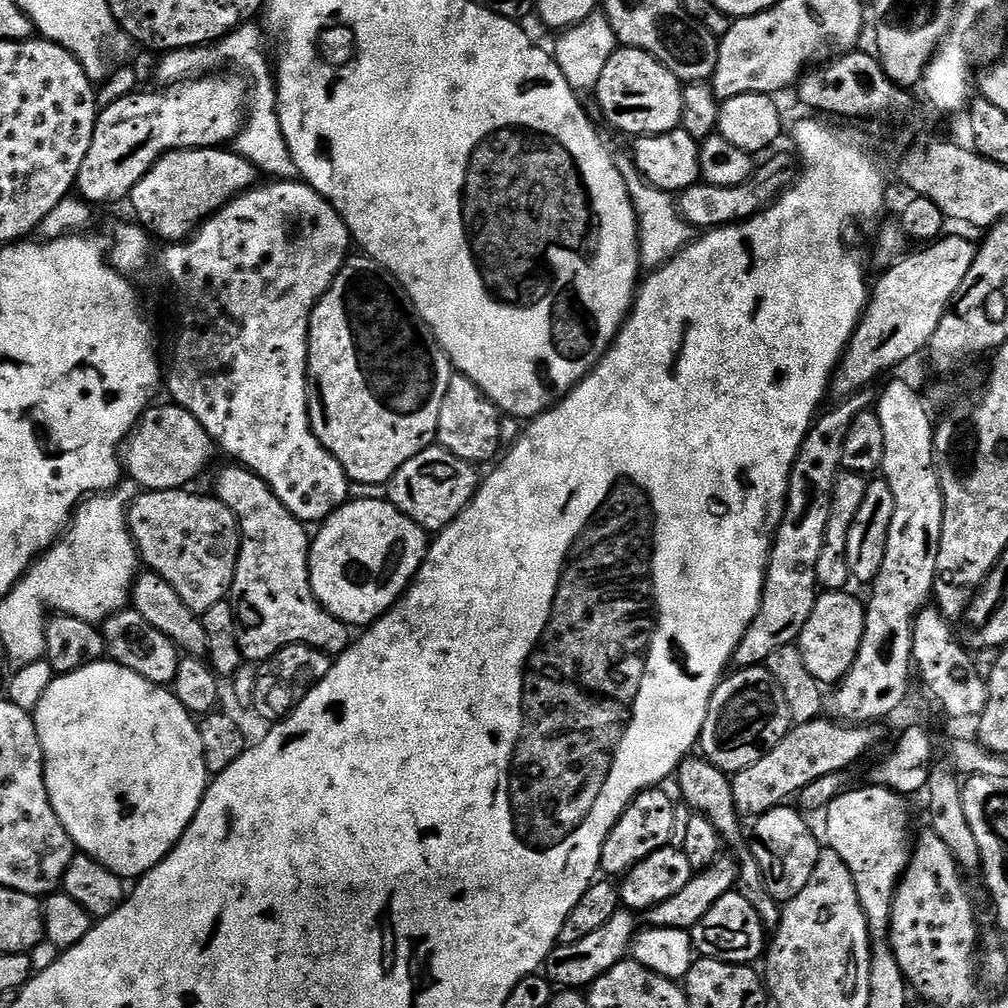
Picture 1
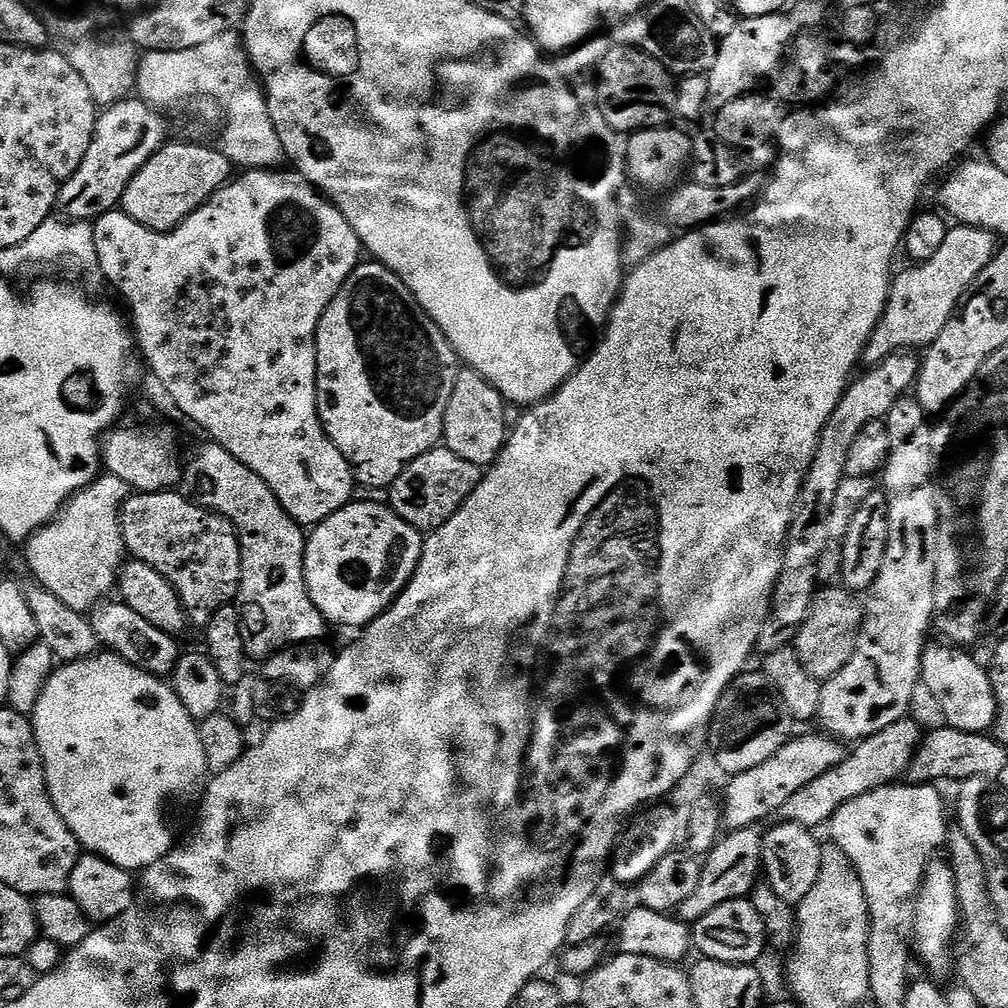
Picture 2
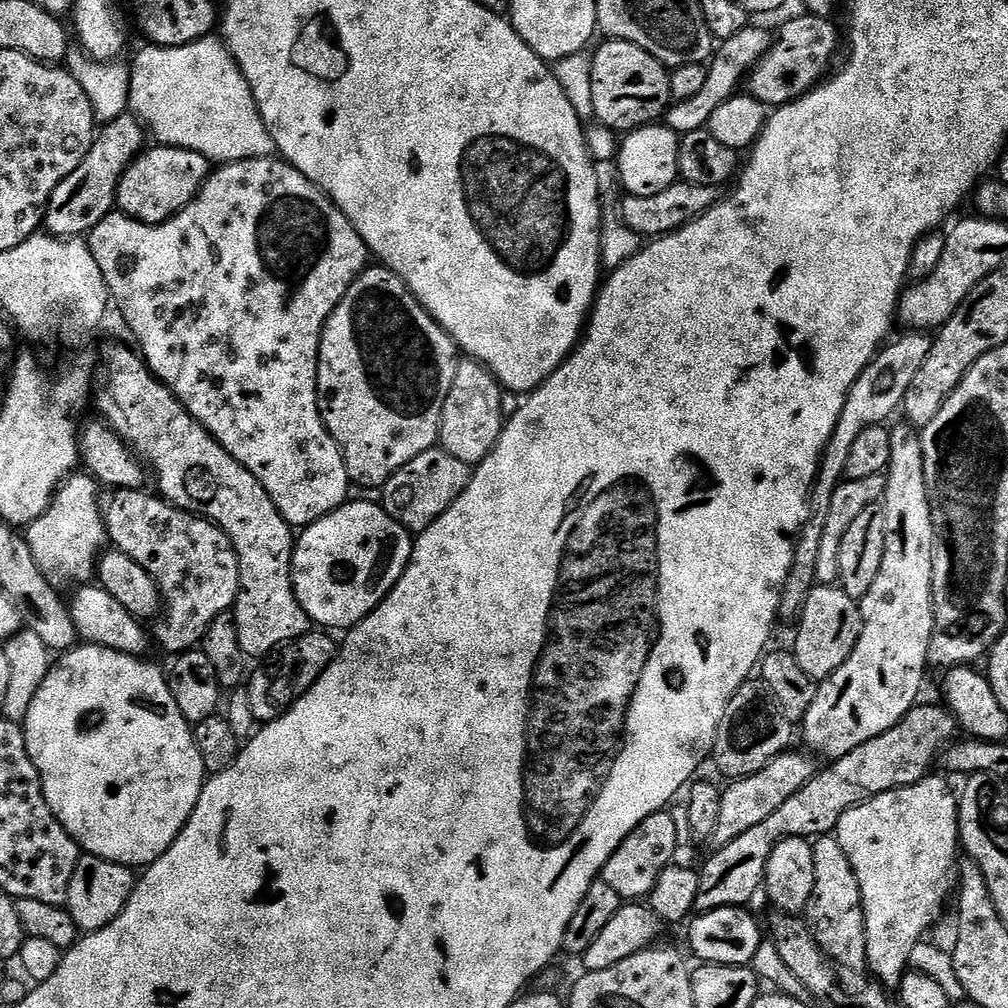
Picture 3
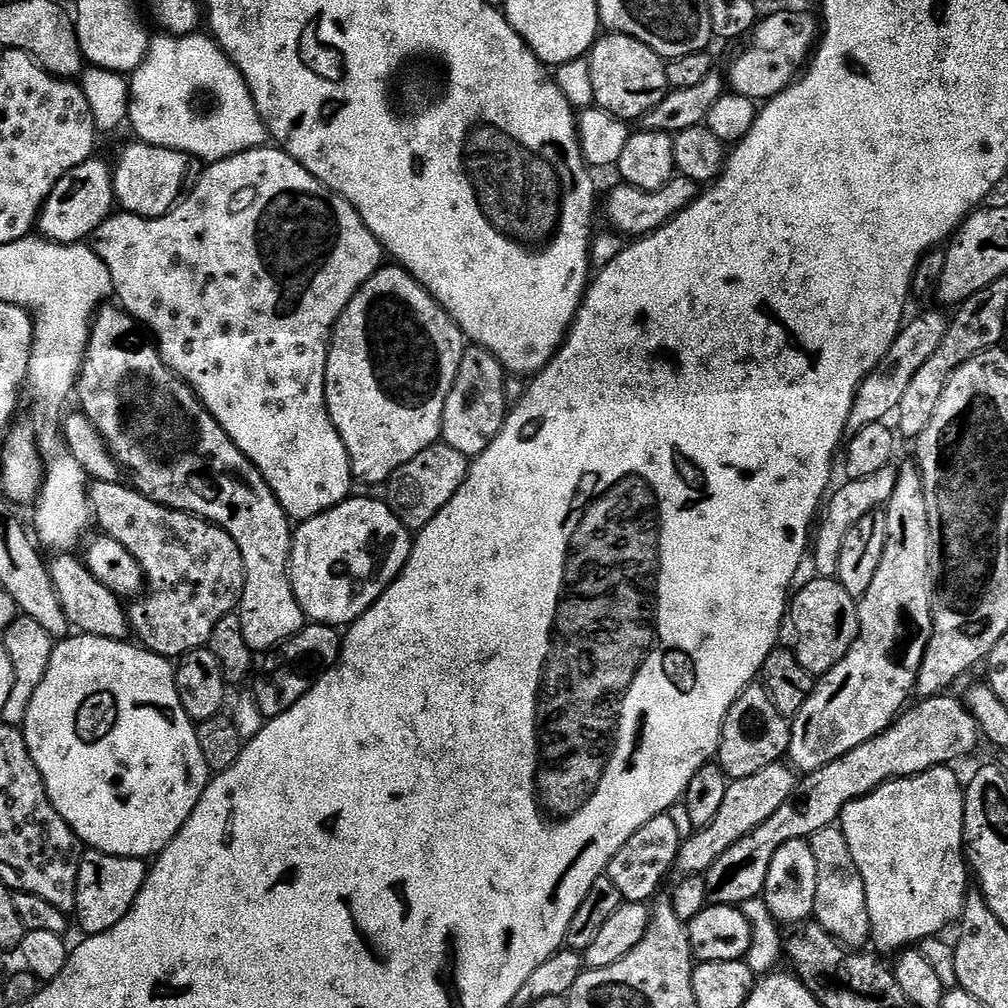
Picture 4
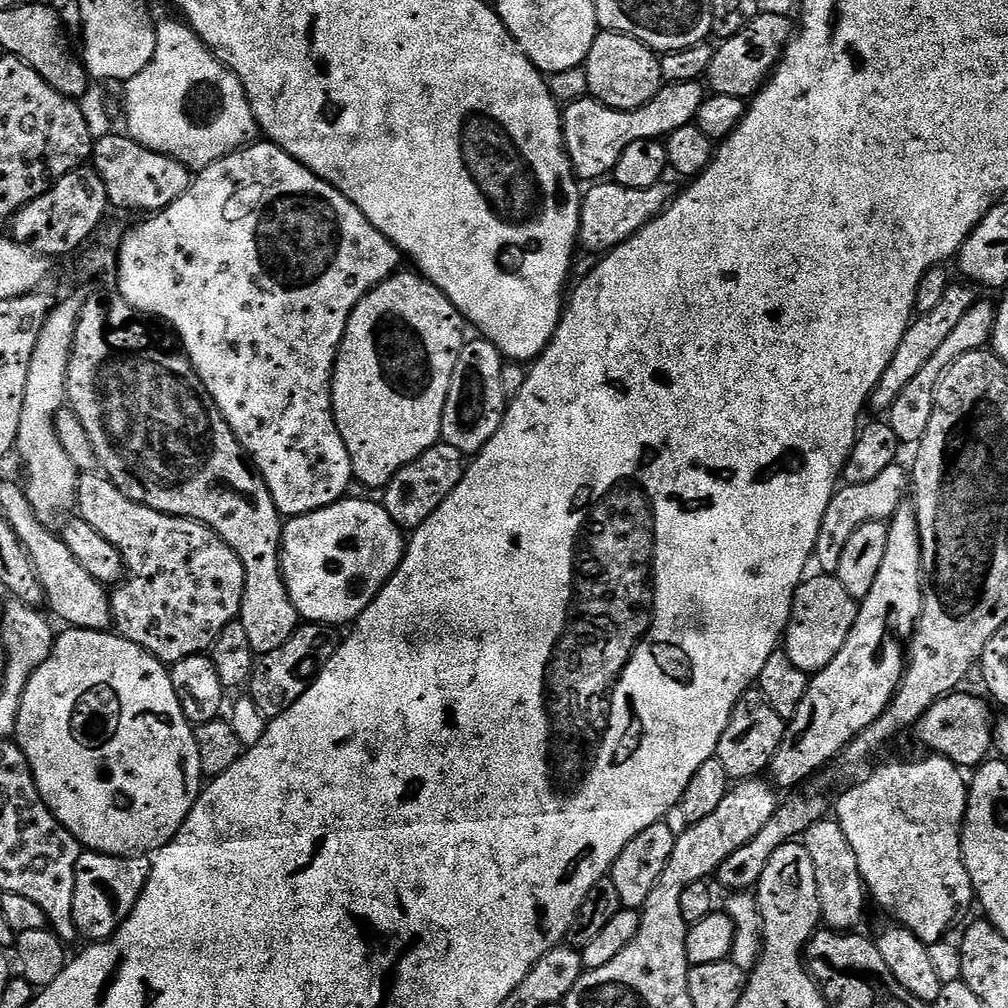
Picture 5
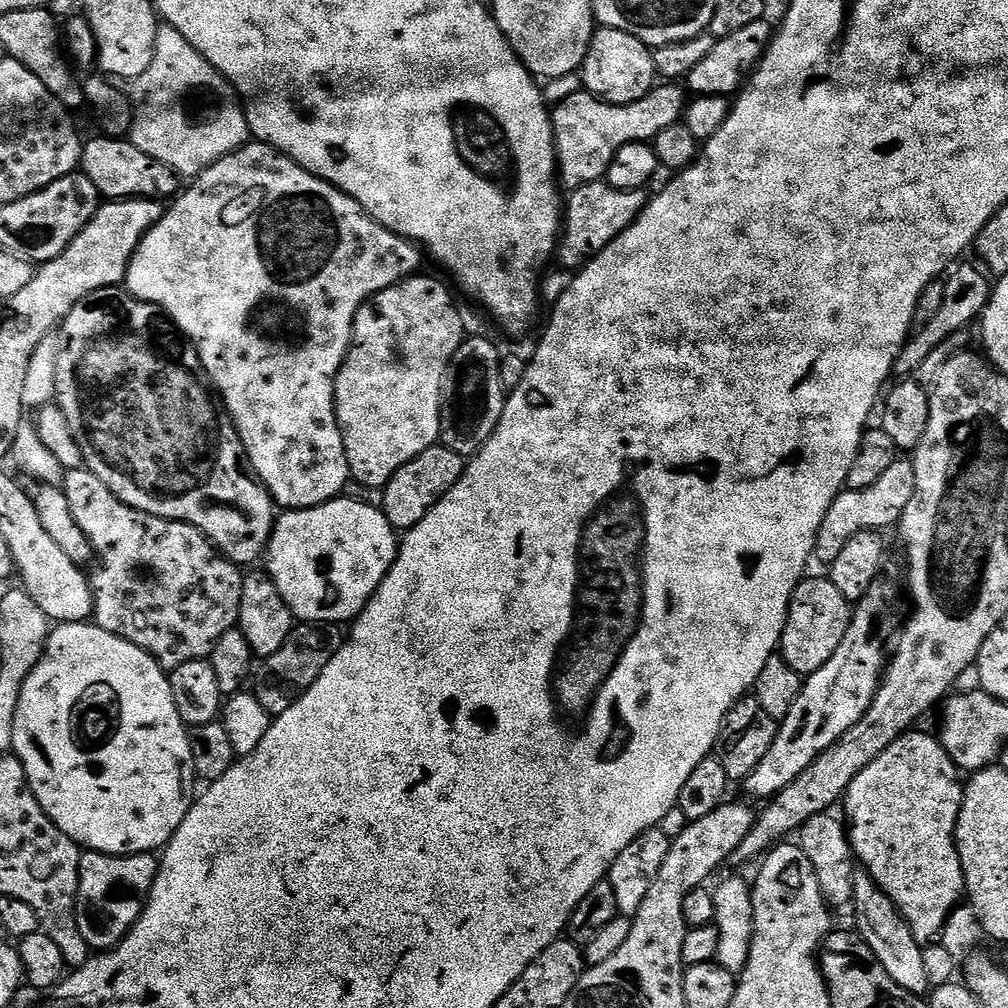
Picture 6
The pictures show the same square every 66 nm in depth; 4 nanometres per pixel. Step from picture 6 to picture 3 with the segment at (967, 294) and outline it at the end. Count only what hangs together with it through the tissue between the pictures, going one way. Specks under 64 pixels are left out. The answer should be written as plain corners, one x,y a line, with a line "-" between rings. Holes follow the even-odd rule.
904,330
896,341
885,343
871,362
858,374
854,386
850,386
850,394
846,398
846,406
842,406
842,414
838,418
838,426
834,426
834,434
824,451
820,462
820,472
816,476
816,485
812,487
810,497
810,515
795,543
796,557
792,569
784,583
784,591
780,597
780,612
783,615
799,617
810,590
816,584
816,559
822,547
822,536
826,530
826,518
830,514
830,502
834,499
834,490
838,490
840,481
844,479
846,457
850,454
850,446
862,435
866,426
887,425
892,415
901,411
906,390
914,383
918,369
932,349
933,337
924,330

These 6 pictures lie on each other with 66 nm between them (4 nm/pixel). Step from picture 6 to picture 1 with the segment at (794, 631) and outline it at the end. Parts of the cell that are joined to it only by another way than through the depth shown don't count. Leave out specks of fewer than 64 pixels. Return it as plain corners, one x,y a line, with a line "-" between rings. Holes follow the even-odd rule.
821,591
816,598
816,605
802,630
798,647
806,667
810,674
818,678
821,685
839,685
847,672
852,668
856,660
858,650
862,646
862,634
864,633
865,605
860,604
851,596
851,591
839,592

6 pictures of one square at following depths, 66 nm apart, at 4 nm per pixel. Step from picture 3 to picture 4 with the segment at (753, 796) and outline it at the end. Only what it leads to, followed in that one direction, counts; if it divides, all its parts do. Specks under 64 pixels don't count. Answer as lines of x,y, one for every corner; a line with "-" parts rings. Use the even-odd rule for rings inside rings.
784,762
765,766
763,770
750,774
750,778
731,781
726,790
726,799
723,800
718,815
714,817
714,822
710,822
710,826
693,831
693,836
689,840
687,837
681,843
676,868
682,870
684,876
707,873
708,868
714,866
714,862
718,862
718,858
722,858
722,854
726,854
730,846
734,846
734,842
752,835
754,830
758,830
758,826
762,826
762,822
766,822
766,818
770,818
770,814
774,814
774,810
778,810
778,806
782,806
786,798
790,798
797,783
797,773

